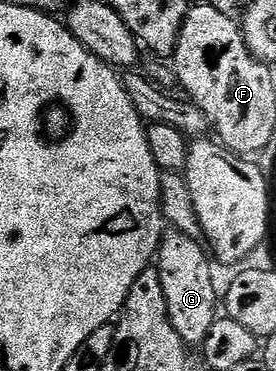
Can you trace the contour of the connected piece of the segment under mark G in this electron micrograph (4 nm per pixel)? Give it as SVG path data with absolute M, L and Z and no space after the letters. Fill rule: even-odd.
M174 229L166 230L157 249L155 267L167 299L168 317L179 337L190 347L202 346L219 311L219 289L213 281L212 260L192 235Z

